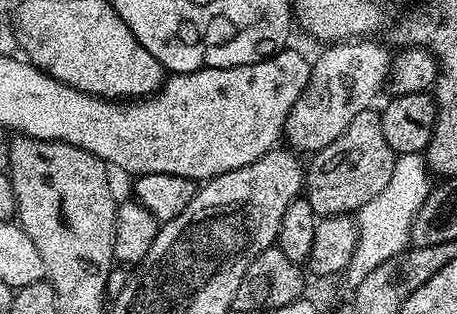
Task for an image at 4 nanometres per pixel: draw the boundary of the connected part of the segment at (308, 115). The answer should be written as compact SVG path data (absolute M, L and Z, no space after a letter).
M356 39L351 43L332 43L317 61L311 62L312 74L303 95L294 103L284 124L286 141L301 154L315 155L326 148L346 127L358 111L373 104L376 92L385 88L392 57L372 39Z

